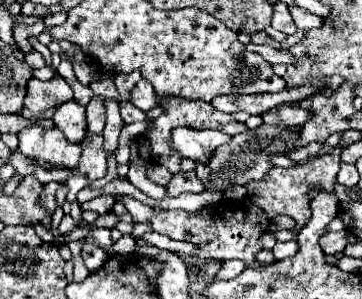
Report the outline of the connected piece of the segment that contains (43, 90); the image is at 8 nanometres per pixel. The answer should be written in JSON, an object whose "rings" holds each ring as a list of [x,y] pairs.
{"rings":[[[59,74],[47,82],[39,82],[37,78],[31,78],[21,116],[33,122],[41,118],[51,118],[53,110],[57,110],[57,106],[69,102],[71,98],[73,98],[71,86]]]}

